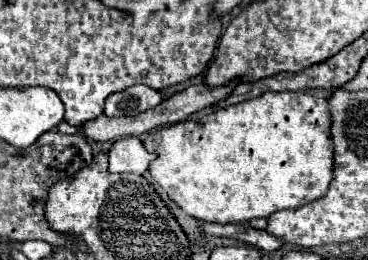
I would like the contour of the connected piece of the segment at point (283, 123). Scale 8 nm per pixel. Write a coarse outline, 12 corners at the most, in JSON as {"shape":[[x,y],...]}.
{"shape":[[268,90],[152,130],[186,214],[268,218],[328,192],[334,90]]}

